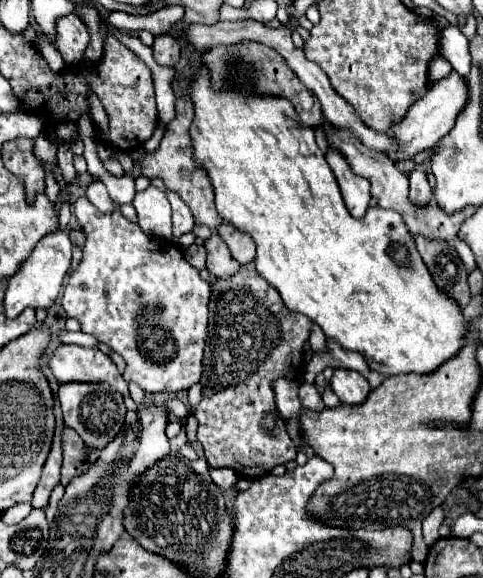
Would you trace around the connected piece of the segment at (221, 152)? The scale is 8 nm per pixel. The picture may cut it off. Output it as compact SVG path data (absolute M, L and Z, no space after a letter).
M197 64L197 68L193 70L193 74L189 76L187 82L187 94L193 100L193 110L195 110L195 118L193 124L189 128L189 136L193 142L193 158L195 162L207 172L213 190L215 190L215 206L217 212L223 220L231 222L237 230L247 232L255 246L257 246L257 256L255 256L255 264L257 264L257 272L263 280L267 280L283 298L285 306L291 312L303 314L307 318L311 318L315 324L321 326L321 330L325 332L325 336L333 342L337 342L341 348L347 350L355 350L359 354L363 354L363 358L367 360L369 368L375 372L383 372L387 376L393 376L395 372L417 372L417 374L427 374L435 368L441 366L441 362L453 358L457 354L457 350L461 350L463 346L463 334L465 334L465 318L459 310L459 306L449 300L445 294L439 294L439 290L435 290L433 282L431 282L431 274L427 270L427 266L423 264L413 236L409 234L403 218L395 212L395 210L385 210L381 206L369 206L369 210L365 212L363 218L353 218L341 198L339 186L335 182L335 176L329 168L329 164L325 162L323 152L317 148L315 144L315 134L309 126L301 126L299 114L295 112L291 100L281 98L281 96L259 96L259 94L247 94L245 90L235 90L235 86L229 86L221 92L213 90L211 84L211 72L205 64Z

